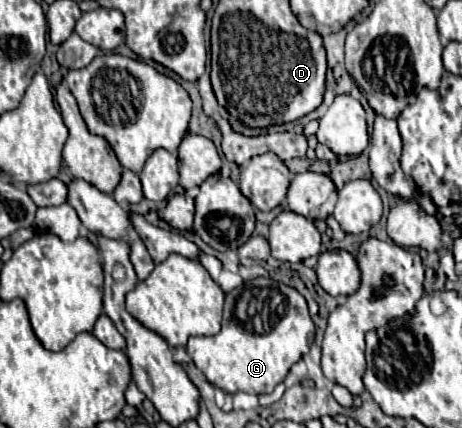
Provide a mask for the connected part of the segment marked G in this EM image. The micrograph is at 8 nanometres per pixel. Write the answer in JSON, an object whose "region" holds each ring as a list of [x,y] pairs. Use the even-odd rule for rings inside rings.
{"region":[[[275,283],[277,289],[285,296],[285,314],[281,320],[263,334],[247,332],[243,324],[235,318],[235,298],[227,296],[227,306],[223,312],[223,328],[215,336],[195,336],[187,344],[187,354],[193,358],[195,366],[205,374],[205,378],[225,390],[225,392],[247,392],[247,394],[269,394],[277,384],[281,384],[289,368],[301,360],[309,350],[311,336],[315,326],[311,322],[305,298],[297,290],[283,283]]]}

